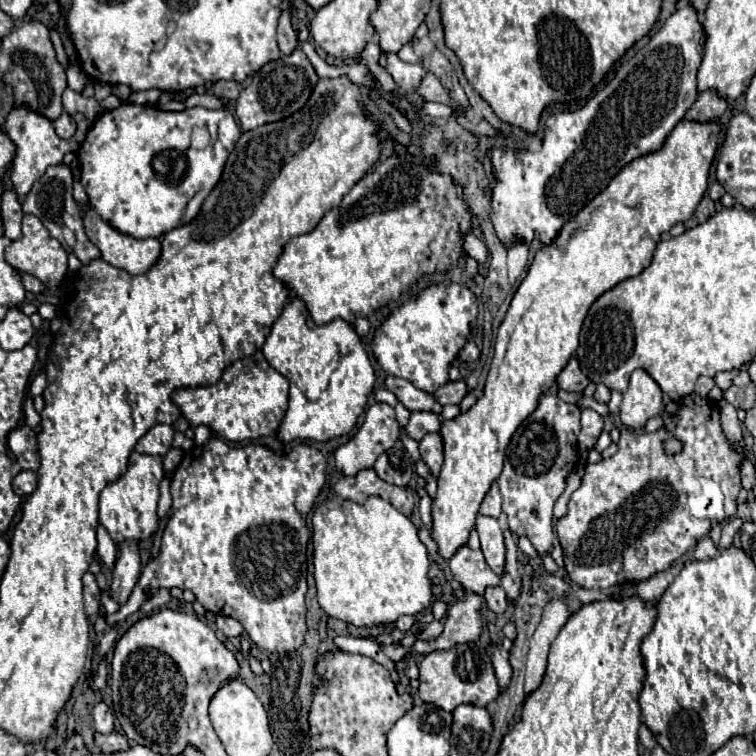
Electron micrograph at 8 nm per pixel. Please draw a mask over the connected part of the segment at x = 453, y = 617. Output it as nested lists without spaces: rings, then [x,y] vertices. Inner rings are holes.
[[[466,593],[464,599],[450,605],[442,635],[432,641],[418,640],[403,659],[417,654],[428,654],[436,650],[446,650],[448,647],[458,645],[458,643],[476,641],[480,637],[480,631],[484,625],[482,615],[480,615],[480,607],[482,607],[480,597],[476,593]]]

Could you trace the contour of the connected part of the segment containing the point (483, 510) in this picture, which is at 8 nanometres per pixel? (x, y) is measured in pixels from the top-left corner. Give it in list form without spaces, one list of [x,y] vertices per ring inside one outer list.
[[[494,483],[492,489],[486,493],[482,505],[480,505],[480,515],[490,515],[490,517],[500,517],[500,507],[502,507],[502,497],[498,491],[498,485]]]

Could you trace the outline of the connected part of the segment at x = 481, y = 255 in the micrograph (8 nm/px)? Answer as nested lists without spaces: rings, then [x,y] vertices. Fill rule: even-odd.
[[[470,233],[470,235],[464,237],[464,249],[466,249],[466,253],[468,253],[470,257],[474,257],[474,259],[480,263],[480,265],[478,265],[478,271],[482,271],[482,269],[484,269],[484,263],[486,263],[486,257],[488,257],[486,245],[484,245],[478,237],[474,237],[474,235]]]

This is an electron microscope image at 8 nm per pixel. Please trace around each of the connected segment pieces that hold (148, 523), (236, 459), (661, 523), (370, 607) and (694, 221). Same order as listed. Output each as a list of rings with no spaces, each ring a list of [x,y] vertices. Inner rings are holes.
[[[132,451],[128,459],[128,469],[116,481],[108,483],[106,489],[100,493],[100,523],[108,529],[114,543],[122,543],[124,539],[142,541],[154,533],[158,527],[158,485],[164,477],[162,457],[160,455],[142,455]]]
[[[212,437],[208,443],[204,443],[202,447],[194,447],[184,459],[182,463],[176,467],[174,475],[172,475],[172,515],[166,523],[166,529],[164,529],[164,535],[162,535],[162,545],[160,545],[160,553],[158,557],[154,557],[142,571],[140,575],[140,581],[136,585],[136,589],[132,591],[132,595],[128,597],[126,605],[114,613],[114,615],[108,615],[108,621],[114,623],[114,621],[120,621],[124,617],[128,617],[130,613],[138,611],[140,605],[146,601],[144,597],[144,587],[152,587],[154,591],[158,589],[172,589],[172,587],[178,587],[178,589],[190,589],[198,603],[214,613],[214,615],[228,615],[228,617],[234,617],[242,623],[244,631],[250,635],[250,639],[260,647],[260,649],[266,649],[270,653],[286,653],[286,651],[294,651],[302,645],[304,641],[304,633],[306,633],[306,545],[308,545],[308,539],[310,539],[310,529],[306,525],[306,515],[308,511],[312,509],[314,505],[314,499],[318,497],[322,485],[324,485],[324,479],[326,479],[326,459],[324,455],[312,447],[312,445],[306,445],[306,443],[300,443],[300,445],[294,445],[290,451],[272,451],[270,447],[264,447],[264,445],[254,445],[254,443],[248,443],[248,445],[230,445],[226,443],[224,439],[220,437]]]
[[[690,395],[688,399],[682,399],[680,403],[680,411],[676,413],[678,415],[678,427],[674,429],[674,433],[666,433],[664,429],[656,431],[656,433],[646,433],[646,431],[634,431],[634,429],[622,429],[622,435],[620,435],[620,441],[618,441],[618,453],[608,457],[608,459],[602,459],[600,463],[594,463],[594,465],[588,465],[586,467],[586,475],[582,479],[582,485],[572,493],[570,497],[570,503],[568,503],[568,513],[564,517],[560,517],[554,525],[556,529],[556,535],[560,539],[560,545],[564,549],[564,563],[566,563],[566,571],[568,571],[568,577],[570,581],[578,583],[580,587],[586,587],[586,589],[608,589],[608,587],[614,587],[622,581],[644,581],[644,579],[650,579],[652,575],[668,569],[678,557],[682,557],[692,545],[694,545],[694,539],[708,533],[710,527],[712,527],[712,521],[710,519],[698,519],[690,513],[690,507],[688,507],[688,497],[690,495],[698,495],[698,479],[704,477],[704,479],[712,479],[720,485],[720,491],[724,493],[724,501],[736,501],[738,497],[738,491],[740,491],[740,463],[742,463],[742,453],[734,451],[728,443],[728,439],[724,437],[722,433],[722,425],[720,425],[720,409],[718,409],[718,403],[710,401],[710,399],[702,399],[698,395]],[[670,437],[676,437],[680,443],[682,443],[682,451],[674,453],[674,455],[668,455],[664,451],[664,441],[670,439]]]
[[[368,497],[362,505],[348,499],[324,501],[312,515],[312,543],[314,543],[314,579],[318,589],[318,603],[330,615],[350,625],[374,627],[380,623],[394,623],[402,615],[424,613],[432,605],[432,591],[428,579],[428,551],[418,537],[416,525],[380,497]]]
[[[704,195],[702,201],[700,201],[700,205],[698,205],[698,209],[696,209],[696,213],[692,215],[692,219],[688,219],[684,225],[686,225],[686,229],[690,229],[690,227],[694,227],[694,225],[700,225],[700,223],[704,223],[706,219],[710,219],[714,213],[716,213],[714,201],[712,201],[708,195]]]

